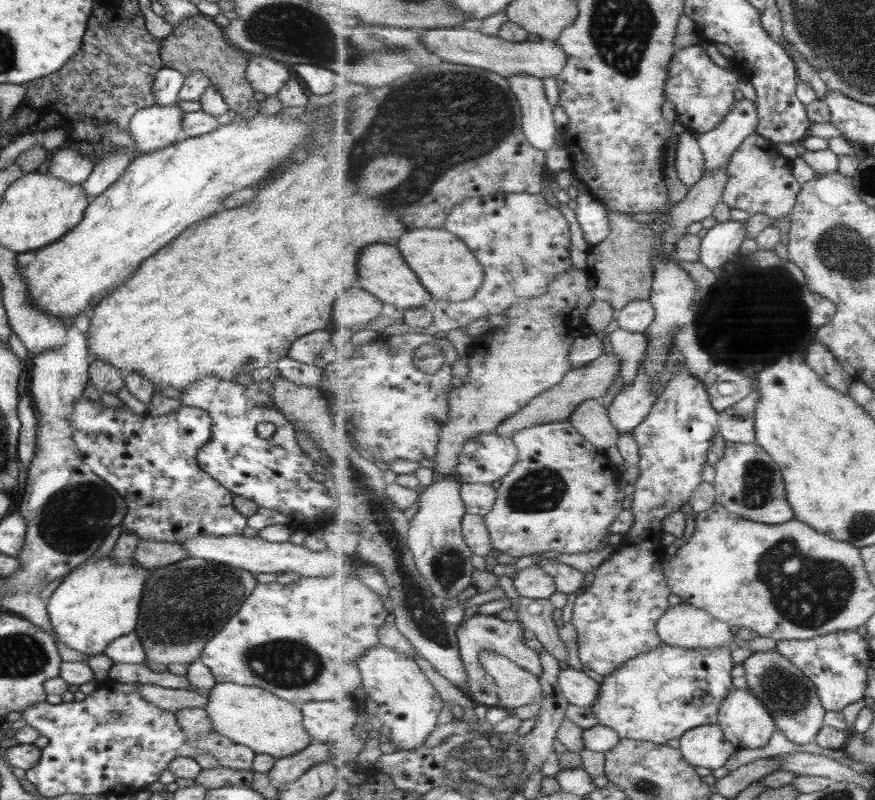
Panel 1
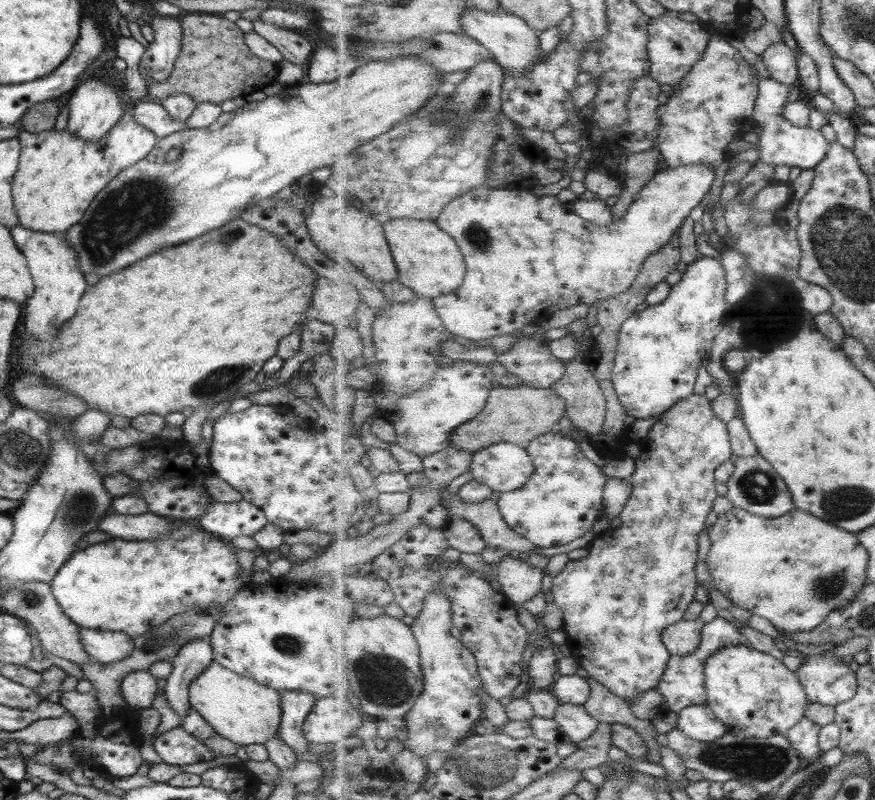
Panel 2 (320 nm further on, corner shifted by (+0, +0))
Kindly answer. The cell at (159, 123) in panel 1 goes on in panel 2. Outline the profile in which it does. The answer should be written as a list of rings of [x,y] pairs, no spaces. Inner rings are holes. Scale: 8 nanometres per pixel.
[[[123,116],[97,142],[83,142],[68,130],[49,129],[39,134],[22,131],[16,137],[20,151],[16,171],[11,179],[11,194],[18,225],[29,230],[64,234],[82,216],[94,194],[97,194],[115,175],[128,166],[145,158],[153,149],[157,137],[144,126],[137,124],[133,117]]]

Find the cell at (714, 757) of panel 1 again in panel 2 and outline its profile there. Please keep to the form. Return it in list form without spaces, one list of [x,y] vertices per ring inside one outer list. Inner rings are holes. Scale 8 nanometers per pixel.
[[[707,704],[687,706],[678,712],[677,726],[694,741],[711,742],[728,732],[727,726]]]

